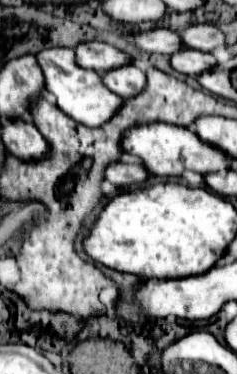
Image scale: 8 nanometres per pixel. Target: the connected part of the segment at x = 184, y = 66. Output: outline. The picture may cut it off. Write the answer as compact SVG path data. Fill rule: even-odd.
M187 47L187 49L181 49L181 51L173 53L169 57L169 63L175 71L197 77L201 71L211 69L215 65L215 59L213 59L211 53L203 53L203 51Z

